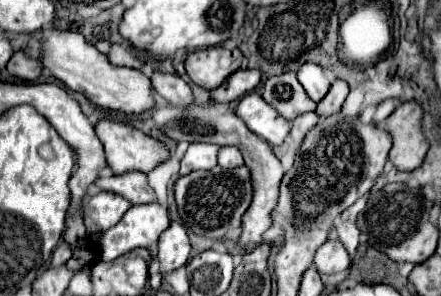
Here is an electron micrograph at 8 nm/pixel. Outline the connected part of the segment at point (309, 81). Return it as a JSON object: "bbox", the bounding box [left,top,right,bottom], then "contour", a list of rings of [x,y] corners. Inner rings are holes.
{"bbox":[297,63,331,103],"contour":[[[305,63],[305,65],[297,71],[297,79],[299,79],[299,83],[303,85],[305,93],[307,93],[315,103],[319,103],[319,101],[327,95],[329,87],[331,87],[331,83],[329,83],[329,79],[325,77],[323,69],[321,69],[319,65],[315,65],[315,63]]]}

